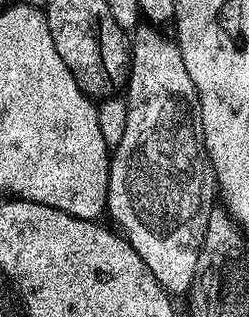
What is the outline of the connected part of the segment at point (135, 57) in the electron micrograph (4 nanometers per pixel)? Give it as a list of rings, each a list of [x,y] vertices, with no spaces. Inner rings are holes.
[[[143,27],[135,28],[132,33],[132,44],[130,45],[130,72],[124,86],[124,100],[126,103],[126,110],[128,111],[128,123],[124,123],[124,139],[120,139],[120,143],[113,146],[112,149],[106,213],[108,217],[111,217],[111,219],[115,221],[113,224],[117,226],[127,243],[136,251],[136,255],[140,255],[140,259],[144,259],[148,271],[152,271],[152,275],[156,275],[156,283],[160,283],[160,287],[171,295],[177,295],[177,293],[186,295],[189,294],[190,285],[194,281],[194,276],[196,275],[196,263],[200,255],[200,247],[204,243],[204,231],[208,231],[208,215],[212,215],[212,211],[216,208],[216,201],[214,201],[214,193],[216,197],[214,168],[208,159],[208,151],[204,143],[204,131],[202,130],[202,114],[198,104],[198,92],[192,83],[192,79],[188,79],[188,67],[184,67],[184,59],[180,55],[177,42],[171,40],[169,42],[162,38],[161,35],[158,34],[161,32],[159,32],[157,28],[142,28]]]

